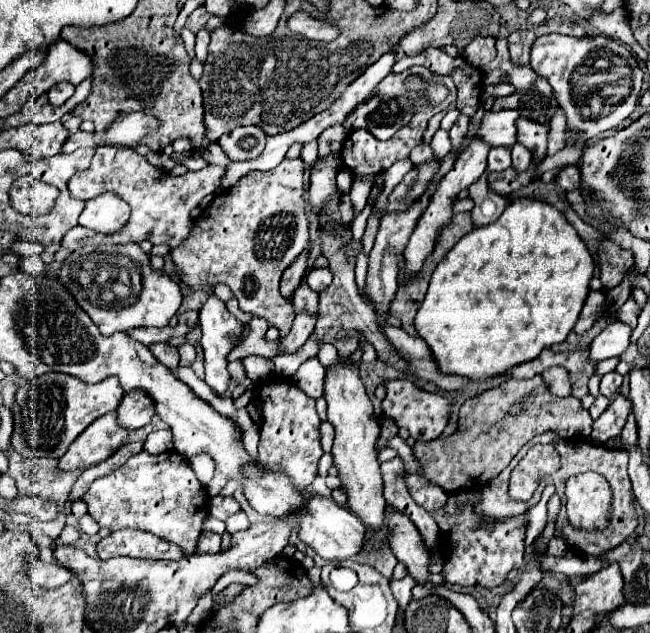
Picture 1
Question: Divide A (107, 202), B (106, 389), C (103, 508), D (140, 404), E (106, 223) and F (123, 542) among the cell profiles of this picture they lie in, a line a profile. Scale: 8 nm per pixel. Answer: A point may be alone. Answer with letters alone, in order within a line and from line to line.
A E
B
C
D
F

